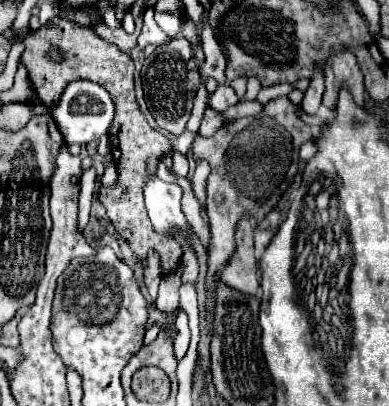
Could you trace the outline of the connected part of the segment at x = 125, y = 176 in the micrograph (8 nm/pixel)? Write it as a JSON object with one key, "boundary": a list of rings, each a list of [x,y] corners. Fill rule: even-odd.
{"boundary":[[[53,17],[49,25],[23,37],[23,43],[25,43],[25,51],[21,55],[21,63],[27,67],[29,79],[33,81],[33,87],[43,105],[47,107],[57,105],[57,99],[61,97],[67,83],[75,79],[95,81],[111,93],[111,99],[115,103],[115,119],[113,119],[111,129],[115,131],[111,131],[109,143],[111,143],[111,153],[113,153],[113,161],[117,165],[119,177],[113,185],[99,187],[99,201],[105,207],[107,217],[113,223],[115,231],[127,241],[133,253],[139,255],[143,267],[147,265],[147,251],[155,249],[161,257],[163,275],[173,273],[181,261],[181,247],[169,235],[153,231],[149,215],[145,213],[145,203],[143,203],[143,193],[141,193],[143,175],[147,175],[147,171],[155,171],[157,161],[161,161],[161,157],[171,151],[171,143],[165,135],[151,129],[145,115],[139,111],[139,105],[135,101],[135,89],[133,89],[135,67],[133,67],[131,57],[123,53],[121,49],[117,49],[115,45],[99,39],[93,33],[93,29],[89,31],[89,27],[69,21],[69,19],[61,19],[61,17]],[[51,47],[59,47],[65,53],[63,63],[49,61],[47,51]]]}

